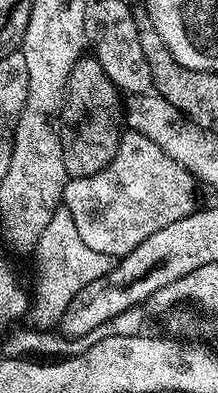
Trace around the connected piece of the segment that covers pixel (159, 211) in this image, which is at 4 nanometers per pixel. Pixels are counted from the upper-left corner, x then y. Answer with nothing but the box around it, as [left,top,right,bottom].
[63,132,193,259]

